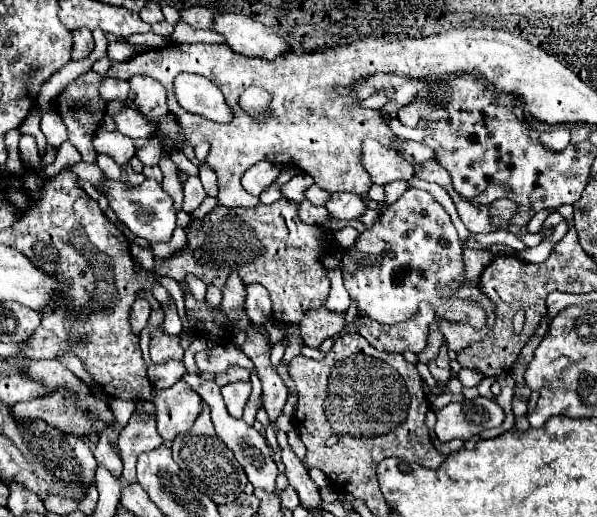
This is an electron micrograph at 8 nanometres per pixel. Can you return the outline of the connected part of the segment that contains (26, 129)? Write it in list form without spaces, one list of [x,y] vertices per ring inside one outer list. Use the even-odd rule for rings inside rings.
[[[39,111],[39,113],[35,113],[33,117],[25,119],[25,121],[23,121],[23,125],[19,127],[19,131],[21,131],[21,135],[30,134],[36,138],[38,151],[40,156],[42,156],[46,152],[47,143],[46,138],[40,129],[40,121],[41,121],[41,111]]]

